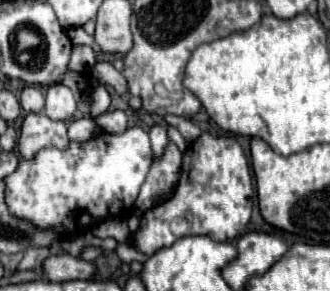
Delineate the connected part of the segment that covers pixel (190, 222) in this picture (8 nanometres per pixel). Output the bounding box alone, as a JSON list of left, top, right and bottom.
[129,132,253,256]

